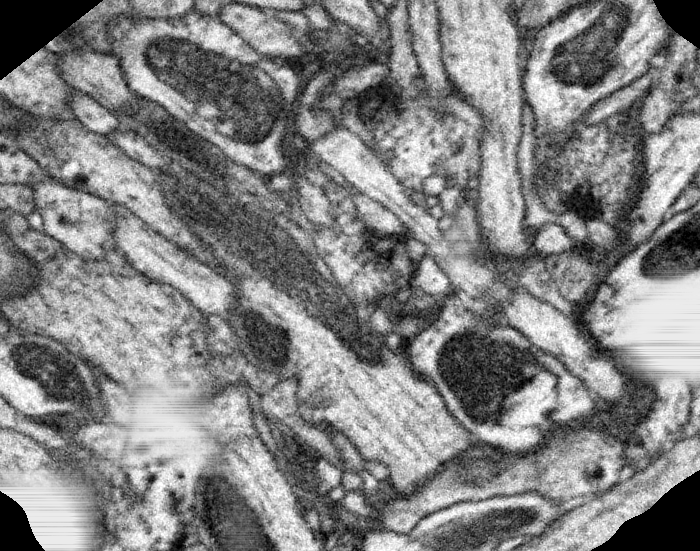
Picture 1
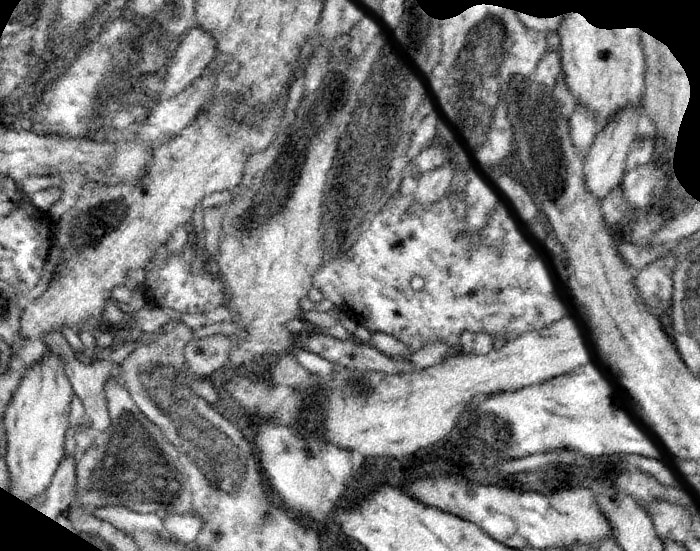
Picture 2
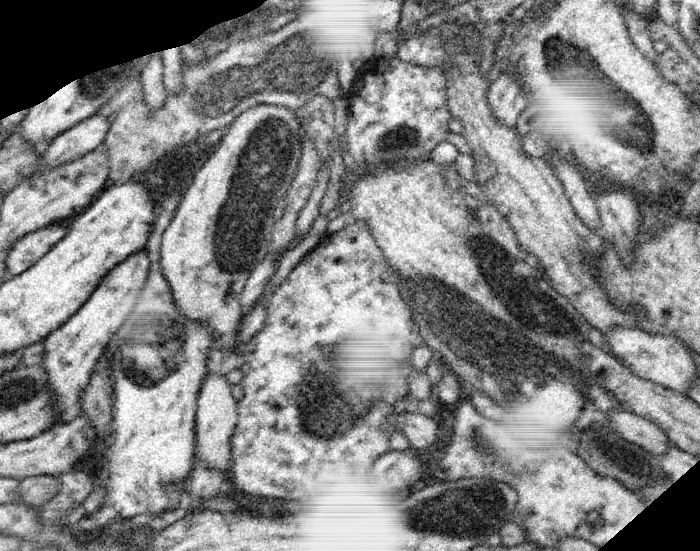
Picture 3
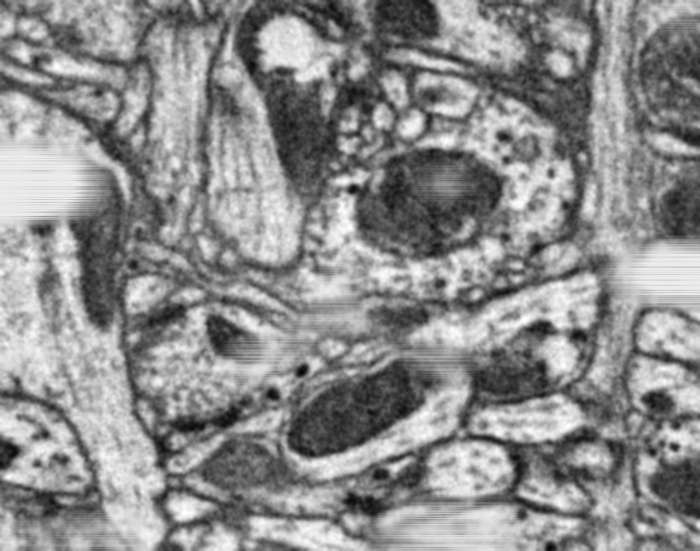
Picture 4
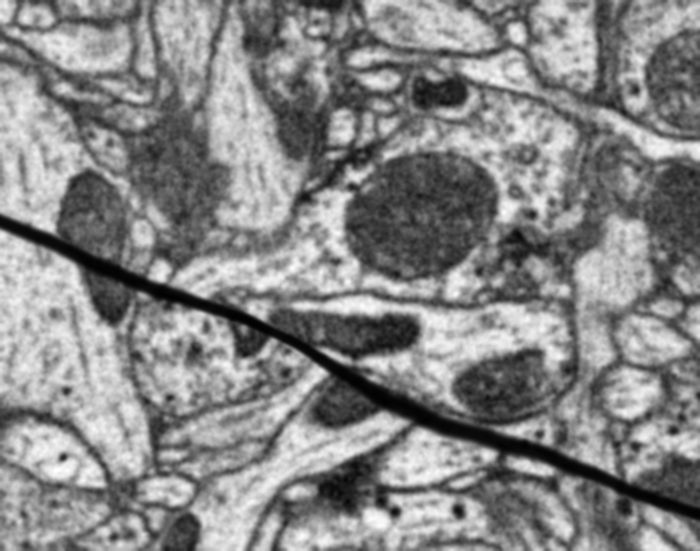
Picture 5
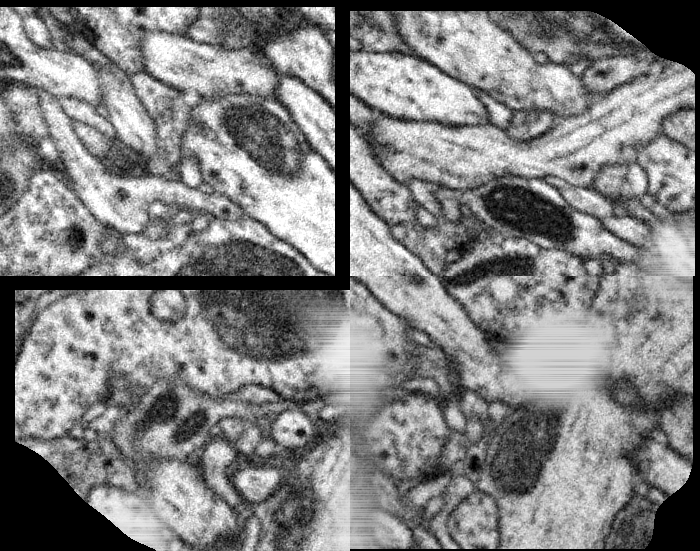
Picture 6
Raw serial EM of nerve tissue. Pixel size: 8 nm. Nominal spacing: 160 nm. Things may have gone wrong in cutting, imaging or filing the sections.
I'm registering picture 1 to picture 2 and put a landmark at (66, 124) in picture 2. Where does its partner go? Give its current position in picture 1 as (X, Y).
(113, 497)

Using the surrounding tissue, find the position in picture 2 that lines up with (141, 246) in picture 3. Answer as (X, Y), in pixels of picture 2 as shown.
(386, 480)

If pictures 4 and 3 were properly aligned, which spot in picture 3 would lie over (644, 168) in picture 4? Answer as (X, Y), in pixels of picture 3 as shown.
(201, 550)

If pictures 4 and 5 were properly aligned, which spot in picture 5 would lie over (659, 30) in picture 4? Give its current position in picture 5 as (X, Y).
(657, 36)

